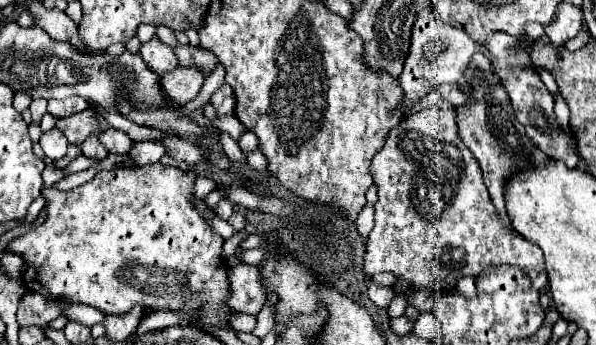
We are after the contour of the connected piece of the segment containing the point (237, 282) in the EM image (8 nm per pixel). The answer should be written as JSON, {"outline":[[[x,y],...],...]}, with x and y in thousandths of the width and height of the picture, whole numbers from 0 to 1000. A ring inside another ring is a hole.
{"outline":[[[419,765],[386,771],[383,817],[386,817],[386,858],[379,870],[379,887],[389,904],[409,904],[430,916],[446,875],[433,771],[419,771]]]}

